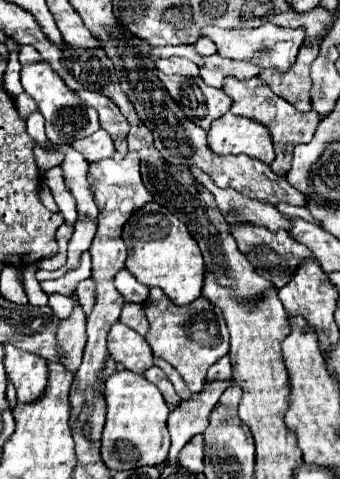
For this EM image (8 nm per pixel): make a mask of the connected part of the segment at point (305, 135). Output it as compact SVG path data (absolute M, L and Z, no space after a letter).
M259 75L253 77L253 79L237 79L237 77L233 79L233 77L225 77L221 89L233 101L231 113L257 119L259 123L265 123L265 127L269 127L271 139L275 143L275 161L271 163L271 169L277 175L285 175L285 171L289 171L289 159L291 159L293 147L299 145L299 143L307 143L313 137L313 131L315 131L315 127L319 123L317 111L307 111L307 113L297 111L285 99L281 99L279 95L275 95Z

